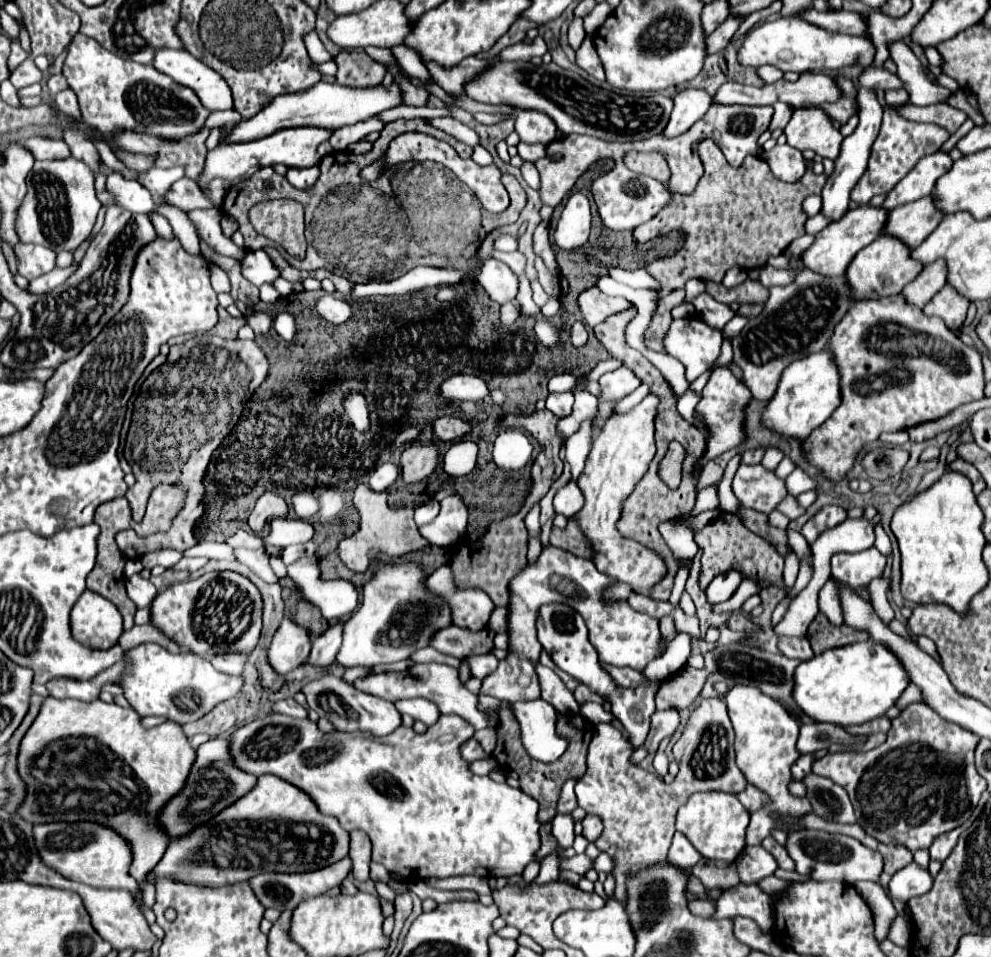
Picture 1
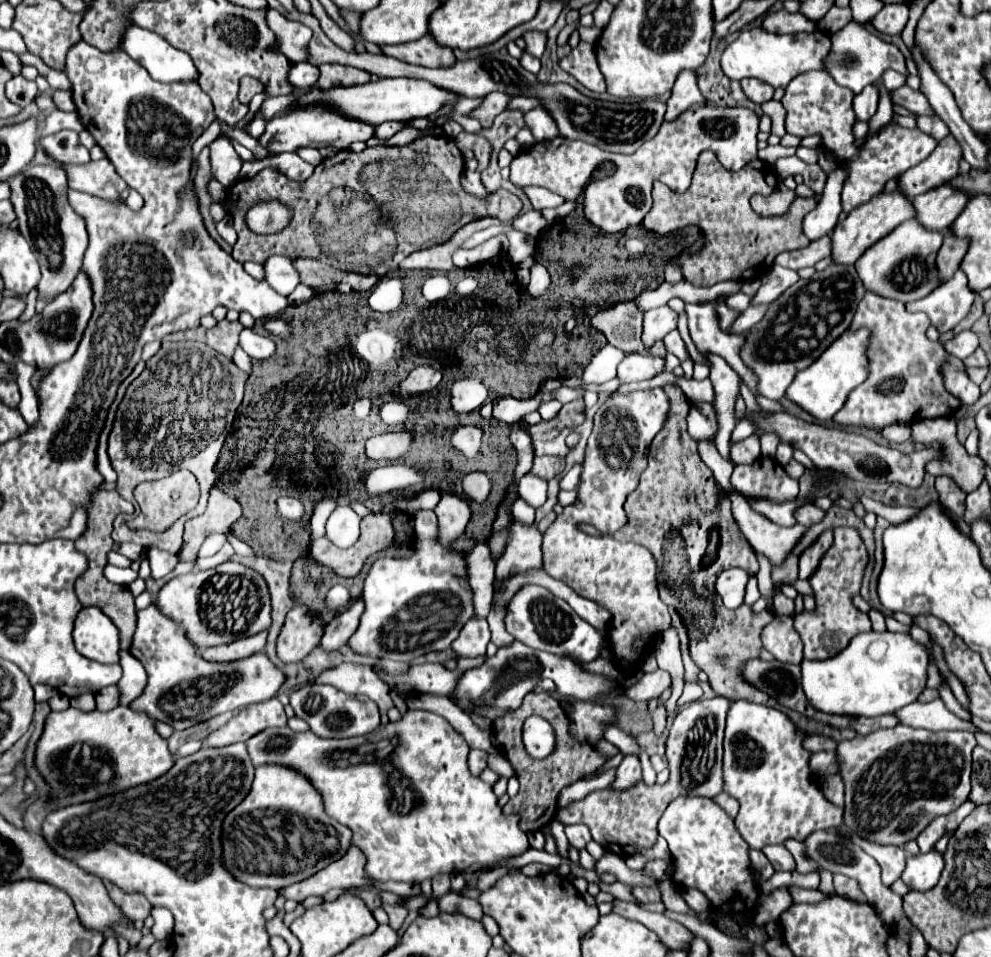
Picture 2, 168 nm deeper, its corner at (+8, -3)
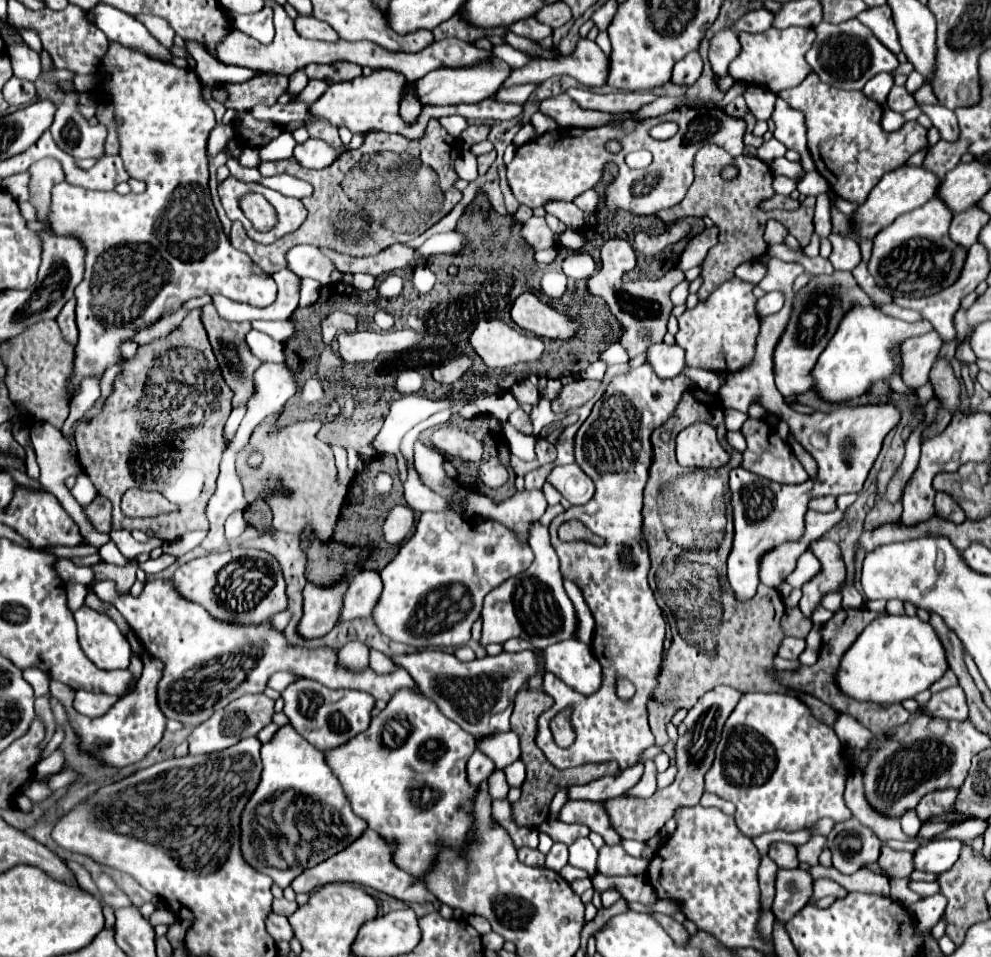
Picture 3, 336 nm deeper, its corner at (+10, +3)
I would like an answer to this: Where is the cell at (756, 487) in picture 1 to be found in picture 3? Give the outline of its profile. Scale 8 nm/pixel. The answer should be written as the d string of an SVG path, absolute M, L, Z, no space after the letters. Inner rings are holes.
M748 417L740 431L748 443L748 447L744 451L744 461L742 461L744 469L748 469L760 477L766 477L770 481L776 481L776 483L804 483L808 479L808 473L802 467L802 463L798 461L798 457L794 455L792 447L784 439L778 437L776 427L770 425L766 419Z

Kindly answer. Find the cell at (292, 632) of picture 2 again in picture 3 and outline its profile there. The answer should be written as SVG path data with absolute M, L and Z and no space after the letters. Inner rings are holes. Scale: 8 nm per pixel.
M348 577L334 587L314 587L306 583L304 587L304 617L298 631L304 639L314 639L326 635L336 623L342 609L342 599L348 587Z

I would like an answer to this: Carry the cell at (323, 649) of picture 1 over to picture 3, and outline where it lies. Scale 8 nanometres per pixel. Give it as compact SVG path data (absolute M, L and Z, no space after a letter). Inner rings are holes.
M358 571L350 579L350 587L344 595L344 607L340 621L352 621L358 617L370 617L378 595L382 593L382 579L378 571Z

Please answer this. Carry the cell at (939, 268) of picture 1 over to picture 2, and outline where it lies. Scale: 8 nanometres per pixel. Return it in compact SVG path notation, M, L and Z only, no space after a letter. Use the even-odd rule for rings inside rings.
M948 229L944 233L944 245L940 247L940 251L936 255L936 269L940 275L940 283L948 281L952 277L952 273L956 273L966 251L968 251L968 241L952 237L952 233Z

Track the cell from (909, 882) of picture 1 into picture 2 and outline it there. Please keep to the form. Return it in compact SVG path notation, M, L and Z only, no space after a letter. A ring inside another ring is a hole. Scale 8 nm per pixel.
M930 851L926 855L920 853L916 857L908 857L906 869L900 879L914 891L928 891L938 883L942 869L942 855L938 855L936 851Z

